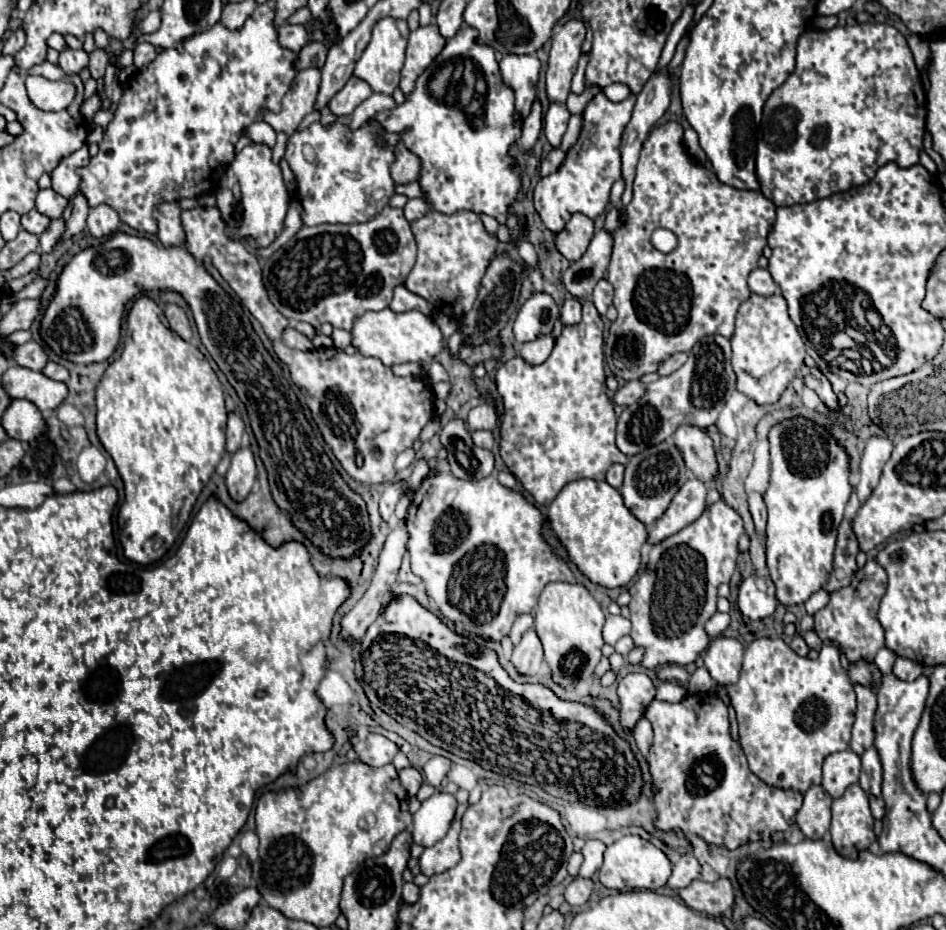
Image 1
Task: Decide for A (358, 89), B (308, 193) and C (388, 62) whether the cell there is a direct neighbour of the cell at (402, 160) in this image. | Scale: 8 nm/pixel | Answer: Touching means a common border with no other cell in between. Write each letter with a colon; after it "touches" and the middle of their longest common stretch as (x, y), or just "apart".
A: apart
B: touches (391, 164)
C: apart

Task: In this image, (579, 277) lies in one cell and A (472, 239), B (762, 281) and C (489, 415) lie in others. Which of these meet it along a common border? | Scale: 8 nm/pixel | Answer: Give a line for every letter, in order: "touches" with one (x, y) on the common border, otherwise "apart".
A: apart
B: apart
C: apart

